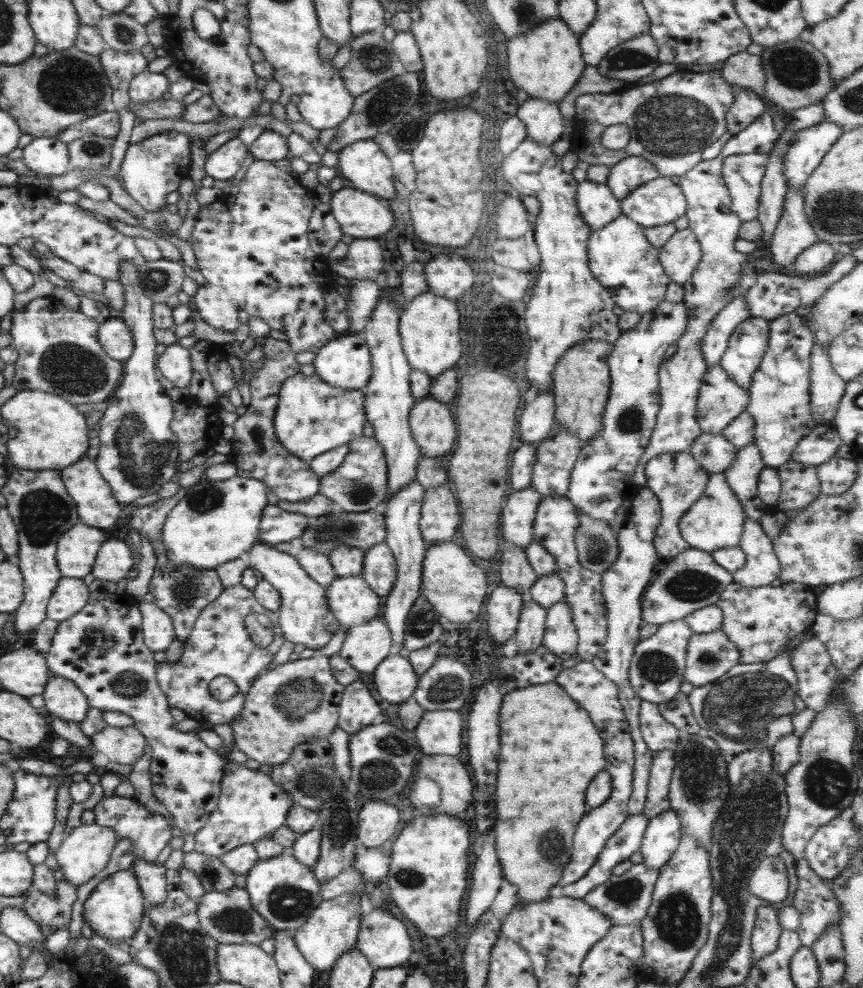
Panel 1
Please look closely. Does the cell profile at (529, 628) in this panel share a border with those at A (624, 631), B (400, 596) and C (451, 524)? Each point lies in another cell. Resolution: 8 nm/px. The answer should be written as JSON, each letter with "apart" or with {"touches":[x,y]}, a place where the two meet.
{"A":"apart","B":"apart","C":"apart"}

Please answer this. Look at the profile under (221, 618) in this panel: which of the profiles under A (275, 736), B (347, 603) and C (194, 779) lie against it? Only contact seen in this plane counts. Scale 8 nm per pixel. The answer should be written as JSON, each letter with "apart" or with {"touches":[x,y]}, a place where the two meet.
{"A":{"touches":[247,690]},"B":"apart","C":{"touches":[159,687]}}

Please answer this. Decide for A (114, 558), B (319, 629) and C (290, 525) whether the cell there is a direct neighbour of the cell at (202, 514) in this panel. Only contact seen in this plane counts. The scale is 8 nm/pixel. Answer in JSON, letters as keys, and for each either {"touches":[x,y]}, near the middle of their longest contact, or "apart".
{"A":"apart","B":{"touches":[249,549]},"C":{"touches":[259,521]}}

